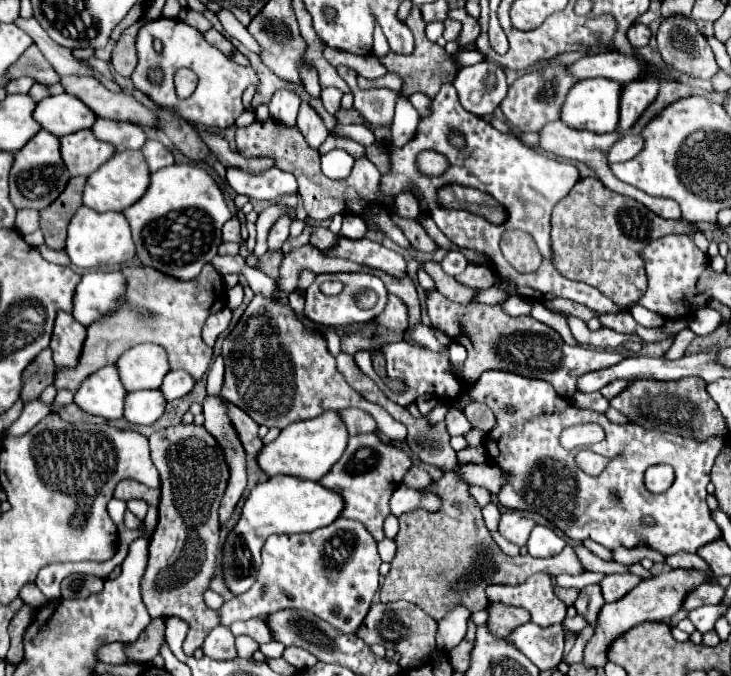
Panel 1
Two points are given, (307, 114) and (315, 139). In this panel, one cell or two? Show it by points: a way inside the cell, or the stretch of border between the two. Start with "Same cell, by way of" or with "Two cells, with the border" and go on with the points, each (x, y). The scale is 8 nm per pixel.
Same cell, by way of (312, 127)

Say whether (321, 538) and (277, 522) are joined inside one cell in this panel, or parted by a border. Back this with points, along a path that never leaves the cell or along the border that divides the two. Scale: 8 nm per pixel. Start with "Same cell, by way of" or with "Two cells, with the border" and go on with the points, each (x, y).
Two cells, with the border (257, 573), (261, 567), (262, 547), (270, 535), (312, 532), (331, 525), (341, 516)

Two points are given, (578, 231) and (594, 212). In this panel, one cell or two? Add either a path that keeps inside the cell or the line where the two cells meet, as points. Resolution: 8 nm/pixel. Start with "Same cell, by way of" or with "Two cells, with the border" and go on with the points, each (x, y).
Same cell, by way of (590, 226)

